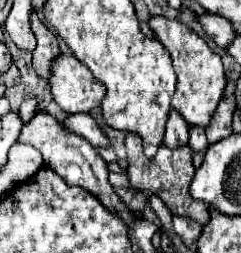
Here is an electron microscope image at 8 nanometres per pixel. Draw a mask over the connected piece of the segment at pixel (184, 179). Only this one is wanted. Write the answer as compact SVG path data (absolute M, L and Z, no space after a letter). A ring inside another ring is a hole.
M127 134L125 146L127 146L127 160L129 160L129 168L127 168L129 174L127 174L127 178L131 180L131 184L137 190L157 194L167 204L167 208L173 214L177 214L177 216L193 218L201 226L205 226L205 222L209 222L209 210L207 210L205 202L199 202L199 200L195 200L195 198L189 196L189 184L191 184L193 174L195 174L195 166L193 166L193 158L191 158L193 150L189 148L189 144L179 146L175 150L167 148L165 144L161 144L159 150L157 150L157 154L153 158L145 156L145 152L143 152L143 140L137 134Z

